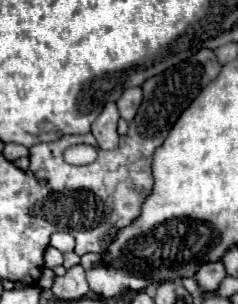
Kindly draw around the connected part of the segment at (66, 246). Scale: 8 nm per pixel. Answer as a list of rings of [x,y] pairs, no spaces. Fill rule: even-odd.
[[[54,232],[50,244],[58,248],[60,252],[72,252],[74,250],[74,238],[68,232]]]

